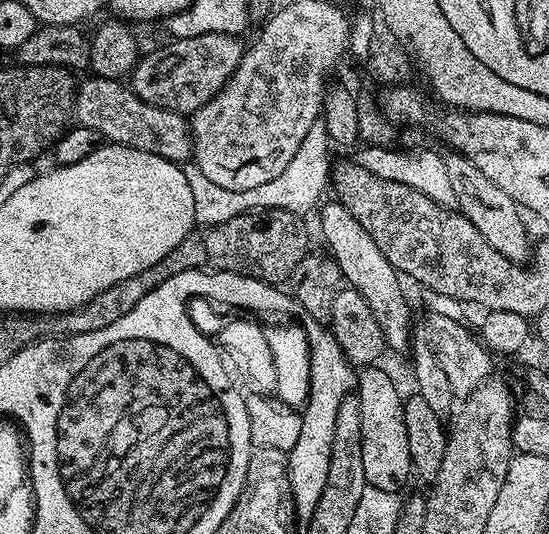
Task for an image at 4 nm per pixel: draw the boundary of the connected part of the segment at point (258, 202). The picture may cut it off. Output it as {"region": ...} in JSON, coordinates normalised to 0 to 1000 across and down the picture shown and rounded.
{"region":[[[583,217],[574,223],[570,234],[565,234],[565,243],[557,249],[556,262],[545,272],[543,283],[536,287],[536,298],[528,301],[528,307],[521,309],[521,315],[514,316],[514,322],[499,331],[497,337],[485,339],[483,345],[470,346],[464,354],[448,354],[441,358],[410,354],[404,346],[395,346],[390,339],[377,337],[353,301],[330,307],[339,330],[339,339],[344,341],[346,361],[352,363],[353,403],[359,423],[381,425],[383,421],[397,421],[410,414],[419,414],[424,406],[437,404],[441,397],[488,393],[492,390],[536,397],[537,403],[548,406],[559,404],[557,399],[565,397],[568,391],[570,395],[574,393],[574,388],[581,382],[579,373],[585,369],[592,350],[596,354],[599,348],[605,322],[601,279],[605,281],[605,266],[594,242],[594,227]]]}

